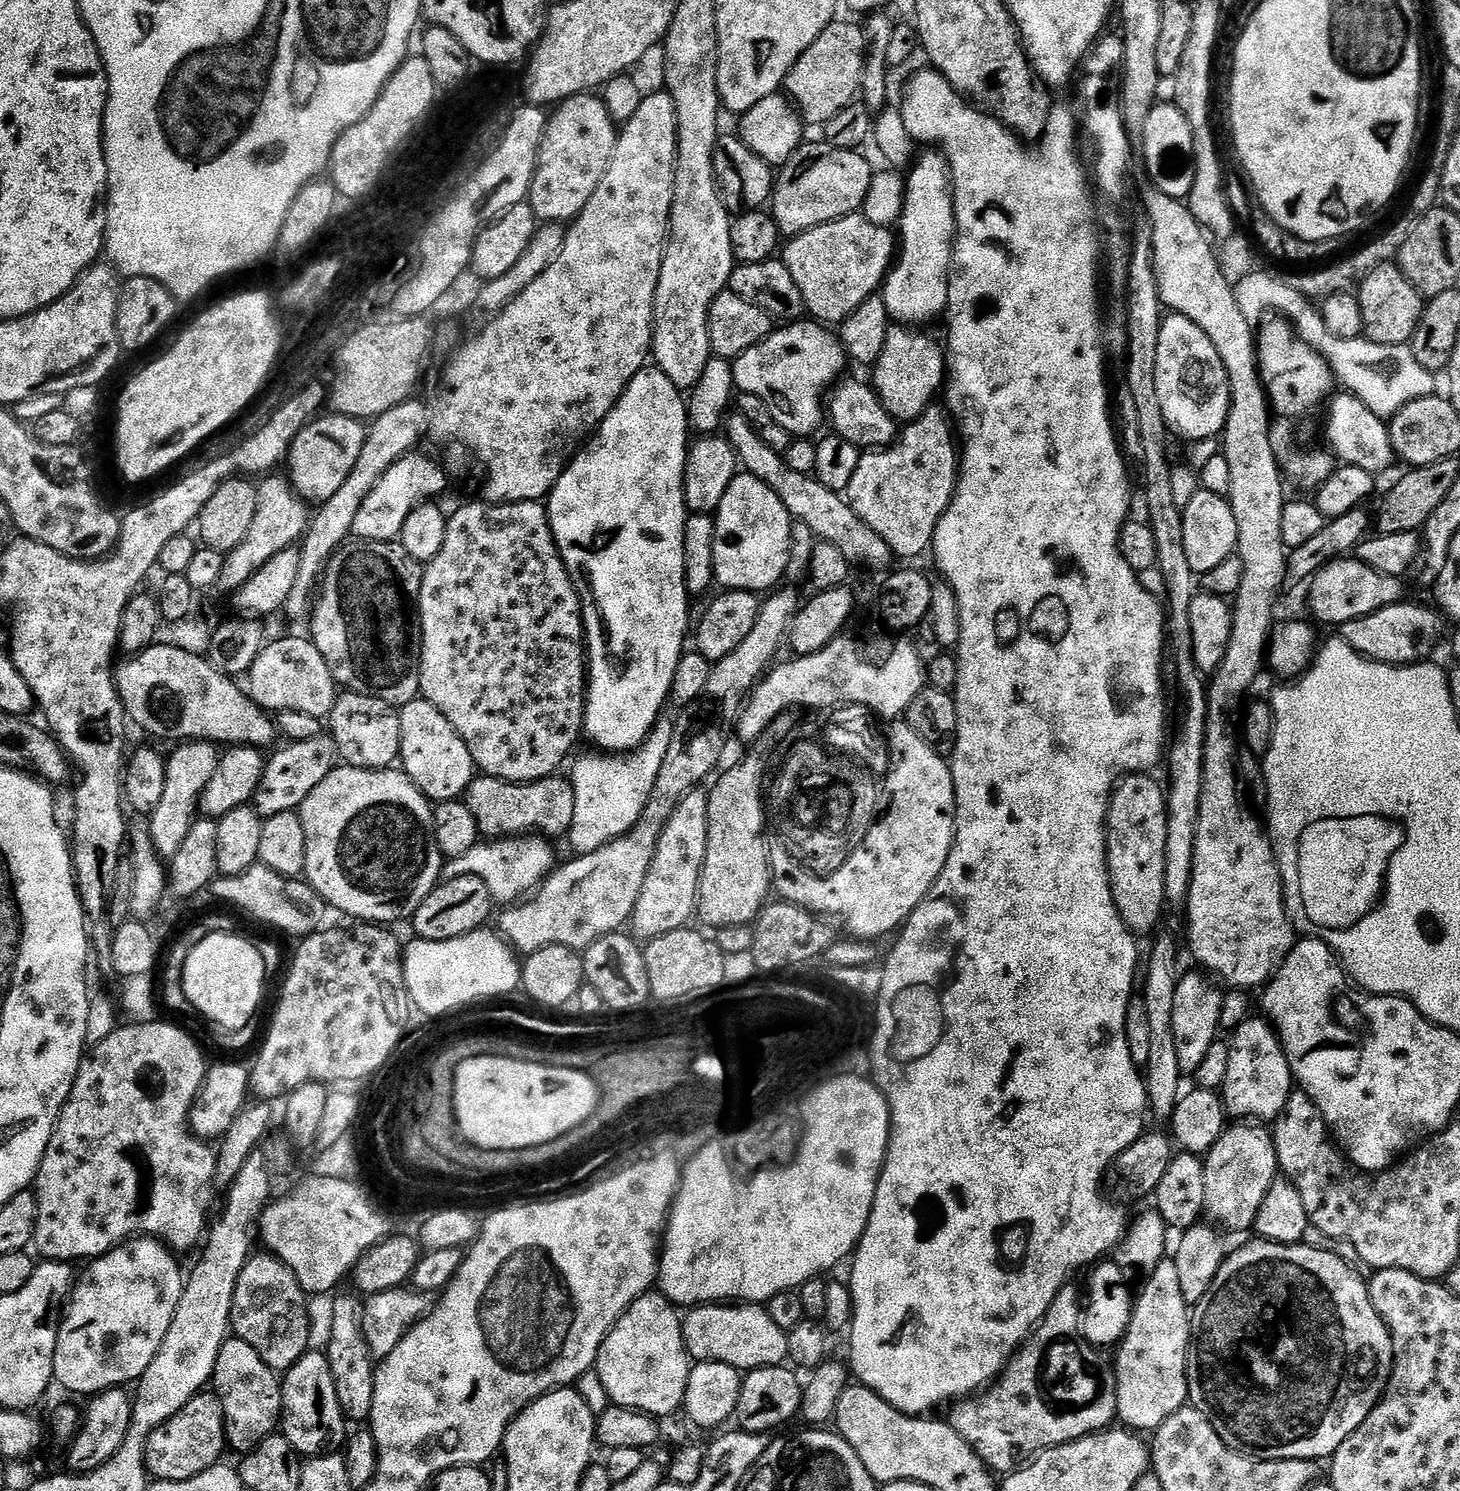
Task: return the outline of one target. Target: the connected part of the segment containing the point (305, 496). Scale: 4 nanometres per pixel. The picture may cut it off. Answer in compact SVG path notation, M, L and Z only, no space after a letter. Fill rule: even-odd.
M339 414L327 415L313 419L300 431L286 457L287 479L300 499L312 506L326 503L342 490L342 482L350 478L350 470L354 470L354 462L358 462L358 454L362 454L366 435L361 421Z

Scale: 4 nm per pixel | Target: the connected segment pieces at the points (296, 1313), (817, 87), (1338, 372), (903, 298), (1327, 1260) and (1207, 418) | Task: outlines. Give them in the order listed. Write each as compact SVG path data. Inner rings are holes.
M261 1251L249 1255L247 1262L242 1266L242 1274L238 1274L232 1303L230 1332L235 1339L254 1346L258 1358L262 1358L262 1362L266 1362L266 1366L270 1366L273 1372L284 1374L304 1357L305 1352L309 1351L308 1339L312 1336L312 1320L308 1317L308 1301L310 1300L290 1266L284 1264L272 1252Z
M833 22L788 71L782 85L787 99L802 117L803 123L824 126L841 110L857 99L860 89L860 72L864 66L865 40L862 28L857 24Z
M1316 332L1316 341L1311 347L1328 361L1333 377L1344 383L1343 391L1359 398L1381 418L1391 418L1402 406L1437 391L1437 377L1419 364L1408 344L1370 344L1363 338L1343 340L1330 332Z
M928 150L924 157L911 165L912 173L906 176L904 205L900 210L898 251L894 263L883 278L882 297L889 317L904 326L920 326L923 320L932 320L948 306L948 271L952 268L952 250L956 239L956 211L952 205L952 185L948 165L943 155Z
M1259 1238L1253 1239L1253 1241L1253 1244L1244 1244L1241 1248L1234 1249L1233 1252L1231 1249L1225 1255L1218 1274L1214 1274L1214 1282L1210 1282L1210 1290L1206 1290L1206 1294L1202 1294L1202 1298L1195 1301L1194 1307L1191 1309L1192 1340L1188 1344L1188 1398L1191 1407L1197 1408L1208 1419L1210 1426L1214 1426L1214 1430L1218 1430L1218 1438L1222 1438L1222 1442L1226 1442L1228 1448L1232 1448L1235 1452L1241 1452L1244 1456L1250 1456L1258 1460L1327 1461L1336 1453L1338 1446L1342 1446L1342 1442L1346 1442L1346 1438L1350 1434L1354 1434L1354 1430L1358 1430L1358 1426L1362 1426L1362 1422L1368 1417L1372 1407L1383 1396L1384 1387L1388 1384L1388 1376L1392 1373L1392 1339L1388 1333L1387 1326L1385 1326L1378 1314L1378 1310L1374 1310L1374 1306L1370 1302L1370 1294L1368 1293L1365 1277L1360 1277L1353 1265L1347 1264L1345 1260L1338 1258L1324 1248L1311 1248L1303 1242L1299 1244L1275 1244L1273 1240L1262 1240Z
M1168 314L1160 321L1158 348L1154 362L1154 386L1158 390L1158 406L1162 406L1164 423L1173 433L1185 436L1188 442L1219 437L1224 431L1228 417L1228 375L1222 366L1222 360L1214 350L1210 338L1190 318Z

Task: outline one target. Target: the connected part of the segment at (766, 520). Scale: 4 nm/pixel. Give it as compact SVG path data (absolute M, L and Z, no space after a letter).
M738 474L730 482L722 502L714 513L716 529L714 530L714 580L724 590L751 592L753 594L767 593L781 583L784 571L789 571L789 551L791 543L791 528L793 518L782 506L778 494L770 490L758 478L747 474Z

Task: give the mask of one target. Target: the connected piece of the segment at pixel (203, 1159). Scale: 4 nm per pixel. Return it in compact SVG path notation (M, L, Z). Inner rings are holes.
M133 1022L126 1023L125 1028L123 1026L117 1027L114 1032L110 1033L104 1041L99 1041L97 1044L91 1045L90 1051L85 1055L84 1059L80 1062L80 1069L76 1075L76 1081L72 1087L72 1092L68 1096L68 1101L64 1103L63 1108L60 1109L60 1116L56 1119L56 1129L52 1132L50 1142L46 1146L46 1154L42 1158L40 1168L36 1172L36 1178L34 1181L34 1191L36 1193L36 1205L38 1206L38 1214L36 1215L36 1234L34 1237L34 1248L37 1248L41 1252L45 1261L58 1260L61 1262L77 1262L76 1260L84 1260L83 1262L91 1262L96 1259L97 1256L105 1256L111 1248L117 1248L119 1244L123 1244L125 1240L131 1240L133 1238L155 1238L163 1242L173 1253L181 1254L187 1248L192 1248L201 1243L205 1239L206 1229L210 1224L210 1215L208 1211L212 1208L212 1191L216 1188L216 1182L218 1183L218 1175L216 1173L216 1157L217 1153L214 1151L211 1143L205 1142L196 1136L192 1132L192 1126L190 1123L190 1117L192 1114L192 1104L196 1101L196 1095L199 1094L200 1089L204 1087L204 1078L208 1074L209 1065L204 1064L204 1052L196 1045L196 1040L192 1036L187 1036L180 1028L175 1028L172 1024L162 1024L162 1022L155 1022L150 1024L136 1024Z

